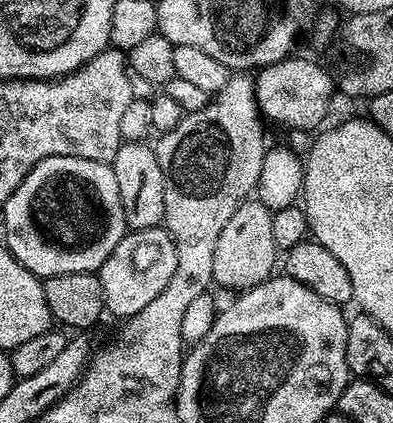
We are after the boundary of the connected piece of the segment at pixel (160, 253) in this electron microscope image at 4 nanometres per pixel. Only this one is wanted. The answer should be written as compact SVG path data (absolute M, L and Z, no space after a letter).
M165 226L130 231L96 271L100 289L104 289L106 311L114 314L118 321L140 313L140 309L156 301L156 297L168 289L172 273L176 273L176 245Z

